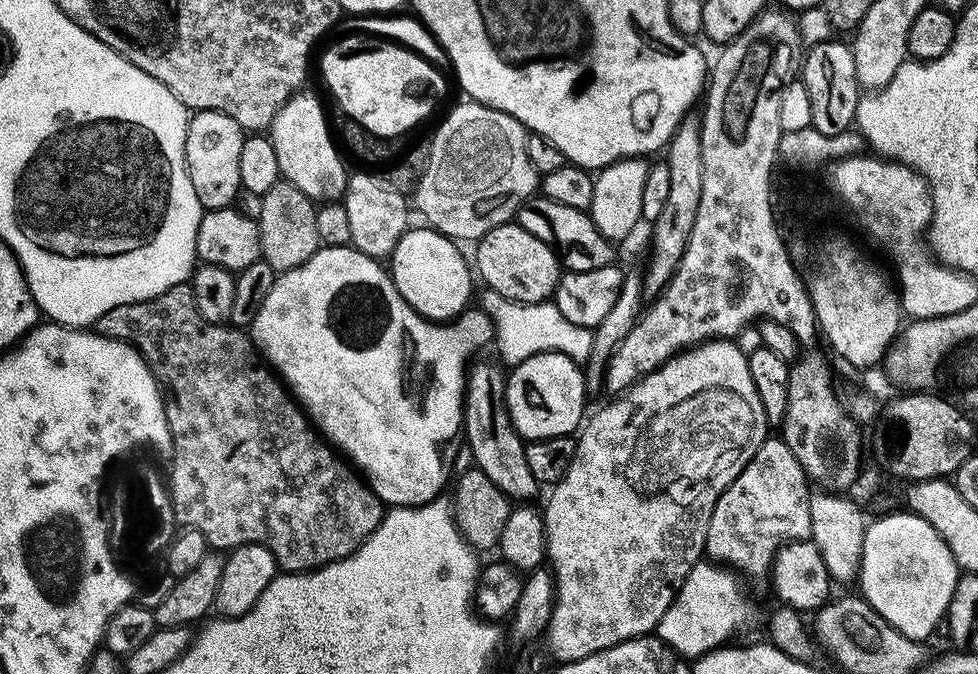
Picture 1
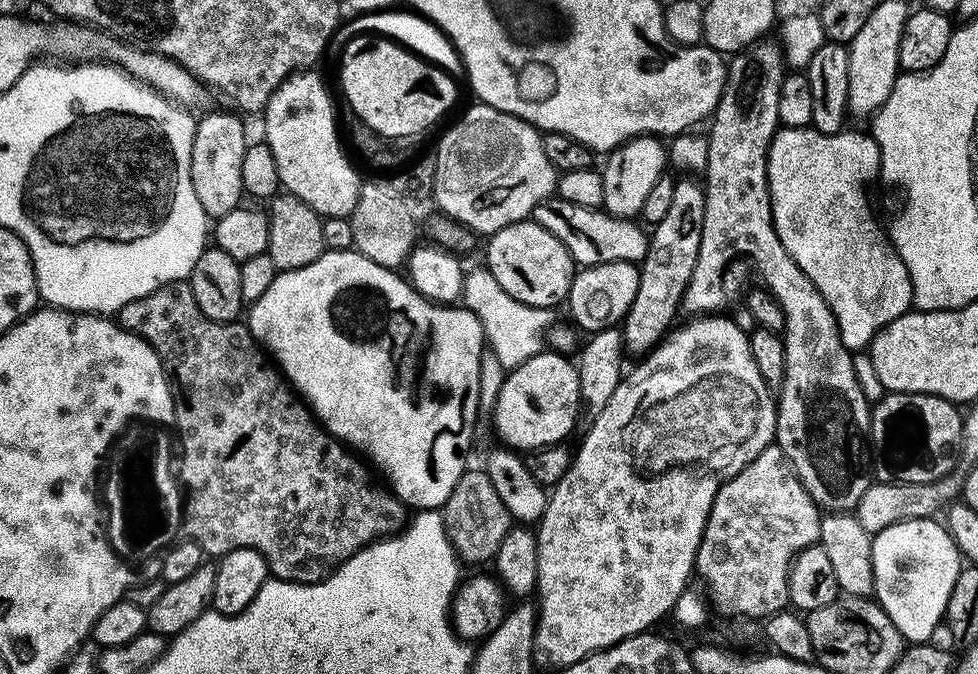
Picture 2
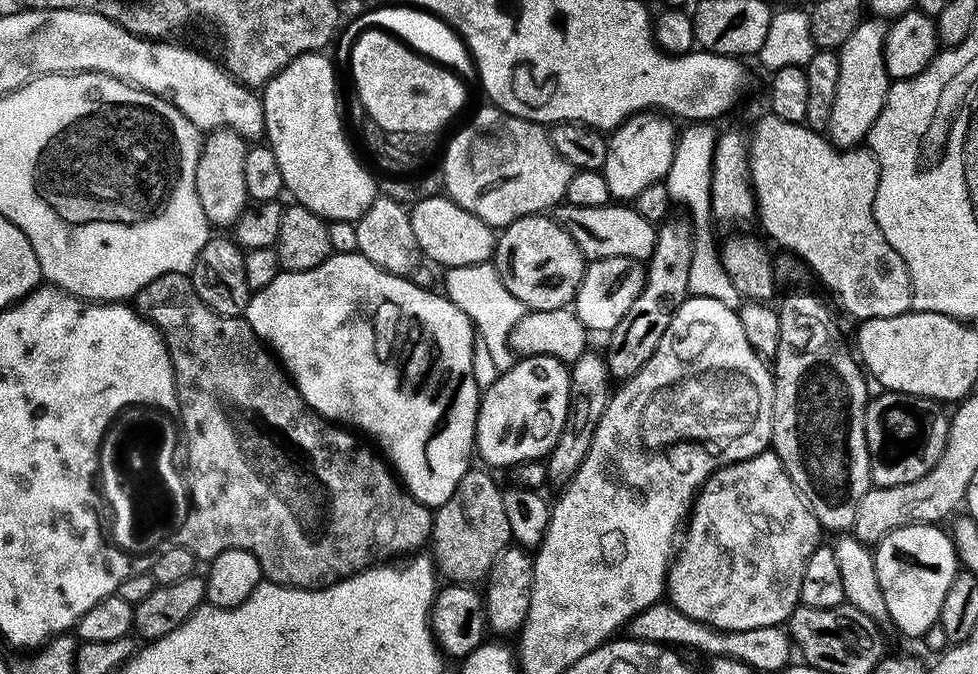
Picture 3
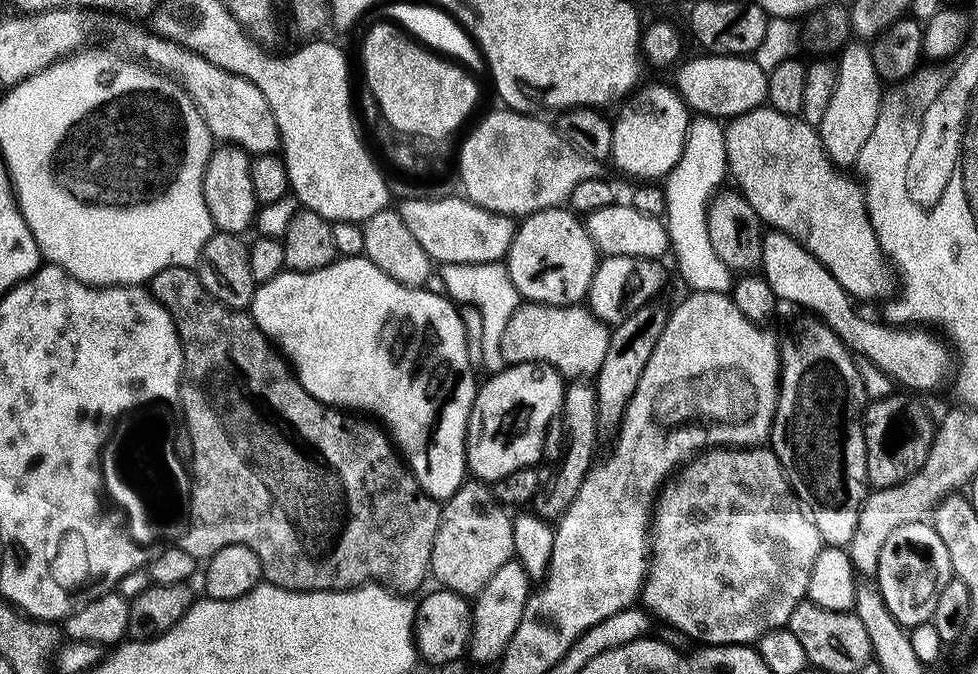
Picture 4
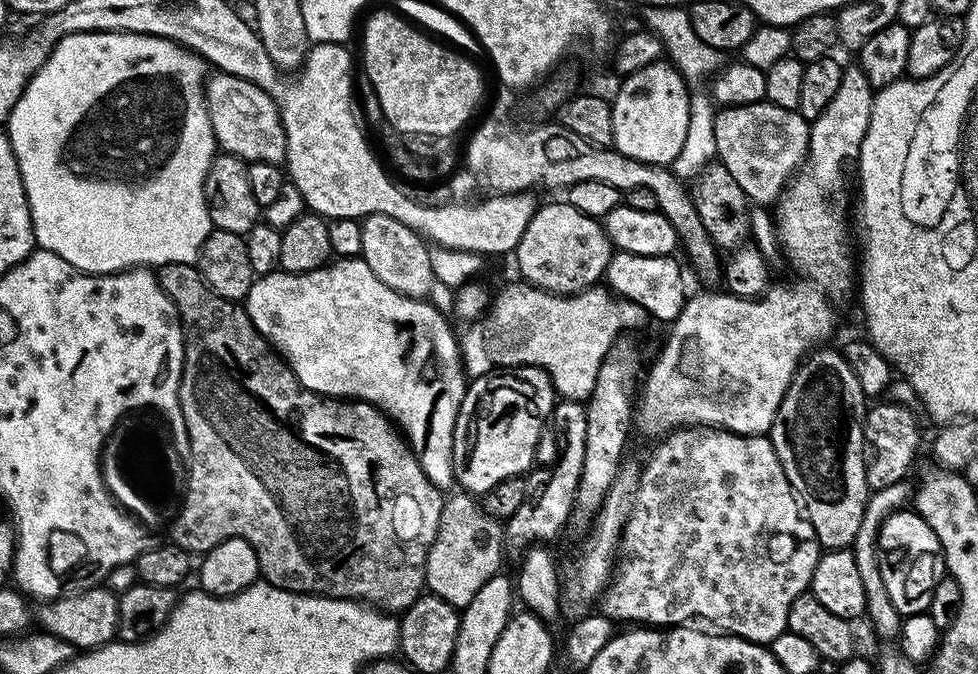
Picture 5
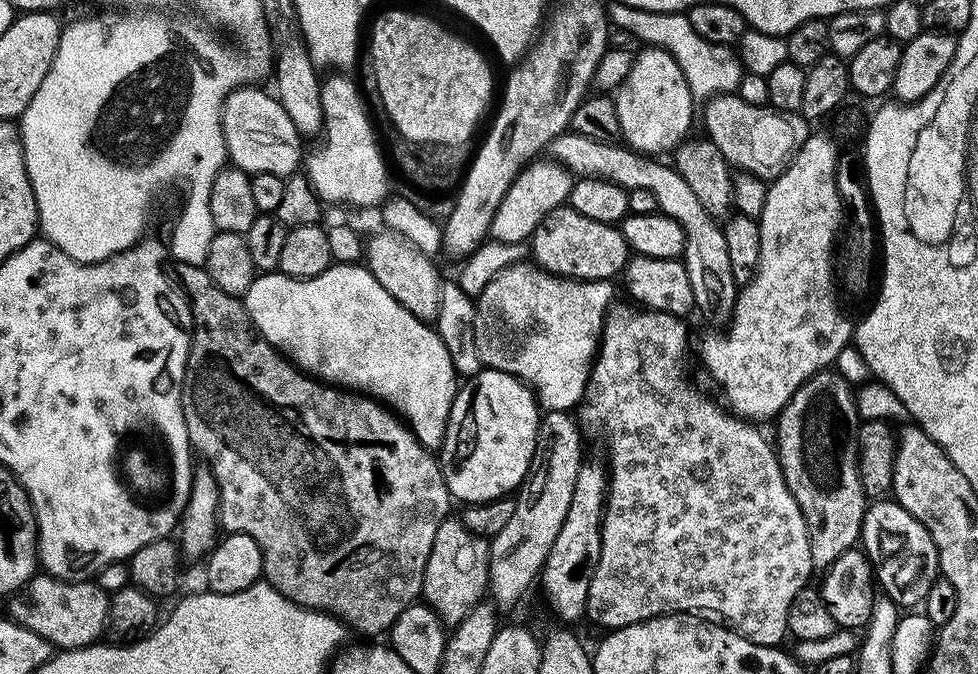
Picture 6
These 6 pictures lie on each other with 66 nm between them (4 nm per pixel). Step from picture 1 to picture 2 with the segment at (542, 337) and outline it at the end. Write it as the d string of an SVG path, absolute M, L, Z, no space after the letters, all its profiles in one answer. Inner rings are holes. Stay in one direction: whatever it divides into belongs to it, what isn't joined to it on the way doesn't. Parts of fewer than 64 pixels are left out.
M479 266L472 273L470 271L464 276L462 304L478 318L482 324L484 338L490 349L490 356L497 359L506 370L522 366L530 357L538 355L545 347L546 340L540 335L547 333L553 327L553 309L535 308L518 302L518 298L510 298L494 274L488 272L487 267Z

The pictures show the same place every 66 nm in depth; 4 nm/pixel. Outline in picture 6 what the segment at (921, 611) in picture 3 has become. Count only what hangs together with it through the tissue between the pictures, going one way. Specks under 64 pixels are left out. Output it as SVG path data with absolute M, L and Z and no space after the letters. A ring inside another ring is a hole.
M888 498L867 505L860 540L872 562L877 585L883 595L904 610L923 605L930 586L938 579L940 559L930 534L902 506Z

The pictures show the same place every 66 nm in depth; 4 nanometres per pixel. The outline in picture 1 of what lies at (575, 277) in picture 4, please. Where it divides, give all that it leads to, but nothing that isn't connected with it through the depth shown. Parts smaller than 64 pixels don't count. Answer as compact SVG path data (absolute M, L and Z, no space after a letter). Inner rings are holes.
M509 222L502 226L494 226L481 240L475 241L476 264L474 260L474 272L477 277L484 279L483 287L489 292L502 294L508 300L519 300L521 304L543 304L556 291L556 283L562 275L560 257L553 245L542 242L540 238L534 238L522 226L515 222Z

